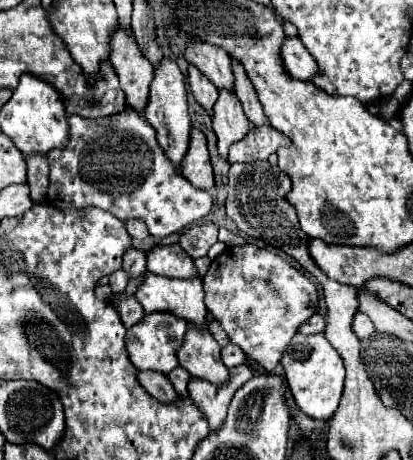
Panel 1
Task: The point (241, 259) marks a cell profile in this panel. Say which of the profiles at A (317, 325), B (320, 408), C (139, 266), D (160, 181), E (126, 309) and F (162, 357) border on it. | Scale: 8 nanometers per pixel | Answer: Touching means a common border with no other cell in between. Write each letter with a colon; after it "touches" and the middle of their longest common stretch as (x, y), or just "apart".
A: touches (306, 321)
B: touches (286, 348)
C: apart
D: apart
E: apart
F: apart

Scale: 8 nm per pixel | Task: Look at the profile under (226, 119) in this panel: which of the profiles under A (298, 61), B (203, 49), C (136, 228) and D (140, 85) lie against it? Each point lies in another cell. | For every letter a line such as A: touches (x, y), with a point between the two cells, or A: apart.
A: apart
B: touches (226, 88)
C: apart
D: apart

